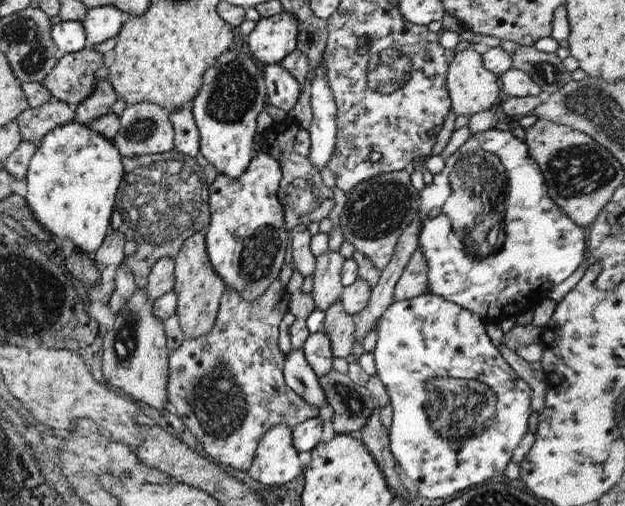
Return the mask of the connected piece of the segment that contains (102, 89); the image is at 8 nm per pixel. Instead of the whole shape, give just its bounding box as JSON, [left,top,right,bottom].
[74,67,117,125]

